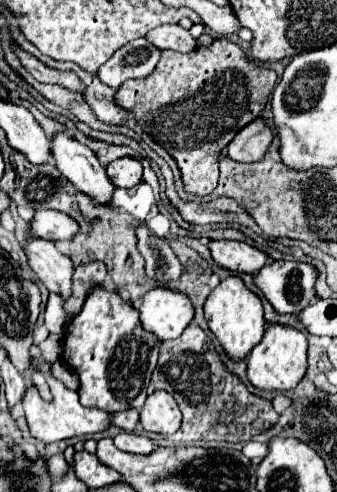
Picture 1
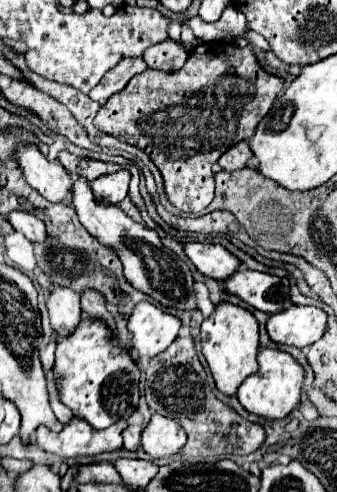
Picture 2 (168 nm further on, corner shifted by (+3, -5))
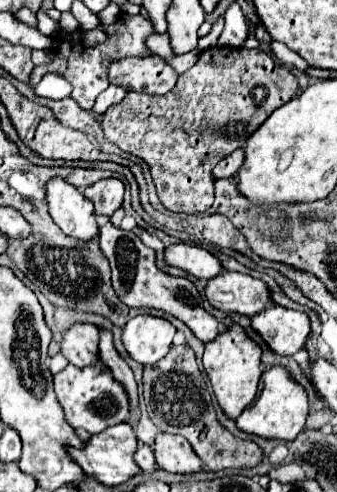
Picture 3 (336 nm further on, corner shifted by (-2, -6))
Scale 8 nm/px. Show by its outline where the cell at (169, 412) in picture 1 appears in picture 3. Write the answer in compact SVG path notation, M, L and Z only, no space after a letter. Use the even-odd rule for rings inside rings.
M157 435L155 445L155 459L159 469L179 475L191 475L203 471L201 459L195 455L195 451L189 447L189 443L179 435Z

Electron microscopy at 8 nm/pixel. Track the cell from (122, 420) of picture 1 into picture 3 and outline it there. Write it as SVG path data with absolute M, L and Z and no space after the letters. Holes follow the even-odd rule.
M143 445L143 447L139 447L137 449L137 453L135 453L135 461L139 463L139 467L143 469L143 471L147 471L147 473L153 473L153 471L157 471L159 467L157 467L157 463L155 463L155 455L153 455L153 449L149 447L149 445Z

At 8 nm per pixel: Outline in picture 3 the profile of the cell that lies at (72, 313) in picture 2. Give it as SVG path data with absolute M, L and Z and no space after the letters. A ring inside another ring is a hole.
M87 323L73 325L63 335L61 353L77 367L95 365L99 361L99 329Z

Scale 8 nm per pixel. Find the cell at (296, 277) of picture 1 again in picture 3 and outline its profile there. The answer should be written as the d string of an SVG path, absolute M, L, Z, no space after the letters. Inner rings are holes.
M221 271L221 275L209 279L205 285L205 297L219 311L247 317L257 315L271 301L267 285L261 279L231 271Z

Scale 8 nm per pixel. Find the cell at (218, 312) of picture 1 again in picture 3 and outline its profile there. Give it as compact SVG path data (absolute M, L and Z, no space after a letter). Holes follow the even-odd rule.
M233 325L225 333L221 333L213 343L205 345L203 367L209 375L213 395L217 399L221 411L229 419L237 419L243 413L243 409L255 399L257 383L259 383L259 377L263 373L259 345L255 341L251 341L239 325Z

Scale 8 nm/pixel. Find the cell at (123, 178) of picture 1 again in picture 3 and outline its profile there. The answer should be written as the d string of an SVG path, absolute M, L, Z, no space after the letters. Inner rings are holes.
M105 179L105 181L97 181L93 185L89 185L83 195L93 201L95 205L95 213L97 215L113 215L121 203L123 203L123 193L125 193L125 187L119 179Z

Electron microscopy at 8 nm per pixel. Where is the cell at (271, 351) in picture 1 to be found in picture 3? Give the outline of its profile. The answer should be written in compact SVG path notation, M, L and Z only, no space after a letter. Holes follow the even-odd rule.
M269 367L263 371L259 381L259 393L255 401L237 417L237 427L243 433L257 435L263 439L281 439L281 441L293 441L305 427L307 417L307 393L303 387L289 379L287 371L283 367Z

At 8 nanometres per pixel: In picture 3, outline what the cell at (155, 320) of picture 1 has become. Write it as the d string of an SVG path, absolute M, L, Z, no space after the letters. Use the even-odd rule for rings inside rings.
M137 315L133 317L121 335L121 341L131 359L141 365L153 365L169 353L175 327L161 317Z

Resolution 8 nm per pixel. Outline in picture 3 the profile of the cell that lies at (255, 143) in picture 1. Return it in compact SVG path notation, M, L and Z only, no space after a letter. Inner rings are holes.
M237 149L237 151L233 151L231 155L227 155L225 159L221 159L221 161L213 167L211 173L213 173L215 179L229 179L229 177L237 175L237 171L239 171L239 167L241 167L243 161L245 161L243 149Z

